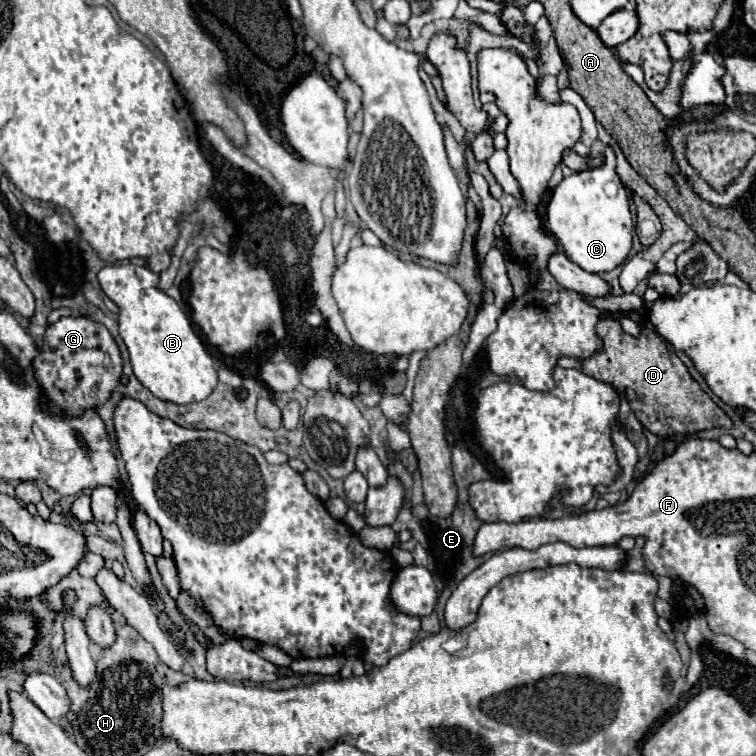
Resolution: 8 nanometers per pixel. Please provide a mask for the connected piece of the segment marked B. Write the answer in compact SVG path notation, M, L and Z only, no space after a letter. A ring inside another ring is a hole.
M116 263L116 265L106 265L98 273L98 281L100 281L102 291L120 309L120 313L118 313L118 333L128 347L132 371L138 377L138 381L162 401L172 401L172 403L184 405L184 403L196 403L196 401L206 399L212 393L212 389L216 387L216 361L204 347L200 337L194 333L192 323L186 317L186 313L180 309L180 305L172 297L168 297L166 293L162 293L158 289L160 275L150 271L144 265Z

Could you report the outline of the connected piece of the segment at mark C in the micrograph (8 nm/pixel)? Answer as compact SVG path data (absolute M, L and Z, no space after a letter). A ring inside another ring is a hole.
M612 151L604 167L564 177L546 207L546 227L558 239L564 253L588 273L606 273L626 261L632 249L634 221L630 199L614 169Z

